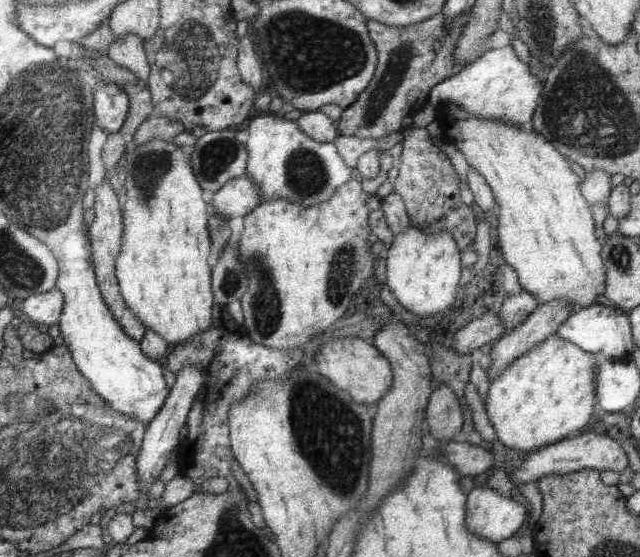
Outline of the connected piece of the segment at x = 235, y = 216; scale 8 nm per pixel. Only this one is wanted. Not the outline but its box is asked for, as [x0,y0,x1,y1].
[209,173,260,240]

